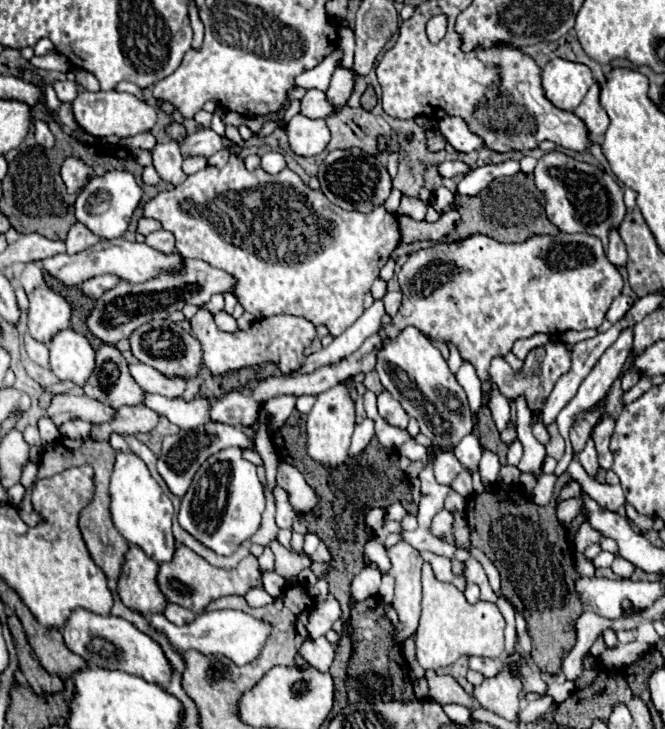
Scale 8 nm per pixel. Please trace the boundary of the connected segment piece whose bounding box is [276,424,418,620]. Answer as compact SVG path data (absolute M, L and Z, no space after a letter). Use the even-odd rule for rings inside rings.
M284 424L280 430L280 444L276 446L280 458L292 466L296 466L304 476L306 482L318 492L320 496L320 508L322 516L314 518L306 514L306 520L310 522L308 532L316 534L330 550L332 562L326 574L326 582L330 584L332 596L340 602L342 606L342 620L348 618L350 608L348 608L348 588L352 578L362 570L364 564L364 554L362 548L366 540L370 540L370 534L364 524L364 510L372 506L390 506L394 502L400 502L408 512L416 514L418 506L412 500L410 494L410 482L406 482L406 474L400 470L398 462L394 462L396 450L384 448L378 438L374 438L360 460L348 460L340 468L326 468L322 464L316 464L308 452L306 452L306 430L304 426L290 426Z

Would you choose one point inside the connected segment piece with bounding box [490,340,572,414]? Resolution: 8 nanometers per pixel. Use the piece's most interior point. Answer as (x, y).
(544, 365)

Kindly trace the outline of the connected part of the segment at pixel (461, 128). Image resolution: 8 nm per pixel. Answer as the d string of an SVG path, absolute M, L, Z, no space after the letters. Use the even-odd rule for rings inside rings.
M446 116L438 120L438 128L446 136L446 140L458 150L458 152L474 152L484 146L480 136L470 132L468 124L458 116Z

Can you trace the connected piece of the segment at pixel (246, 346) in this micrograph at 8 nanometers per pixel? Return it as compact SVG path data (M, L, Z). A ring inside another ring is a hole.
M198 310L190 320L192 334L200 340L204 350L204 364L214 376L222 376L226 372L234 372L248 366L260 366L264 362L274 362L282 374L296 372L300 364L304 364L304 350L316 338L316 326L306 318L298 316L272 316L254 322L250 330L236 330L236 332L220 332L214 324L214 318L206 310Z

